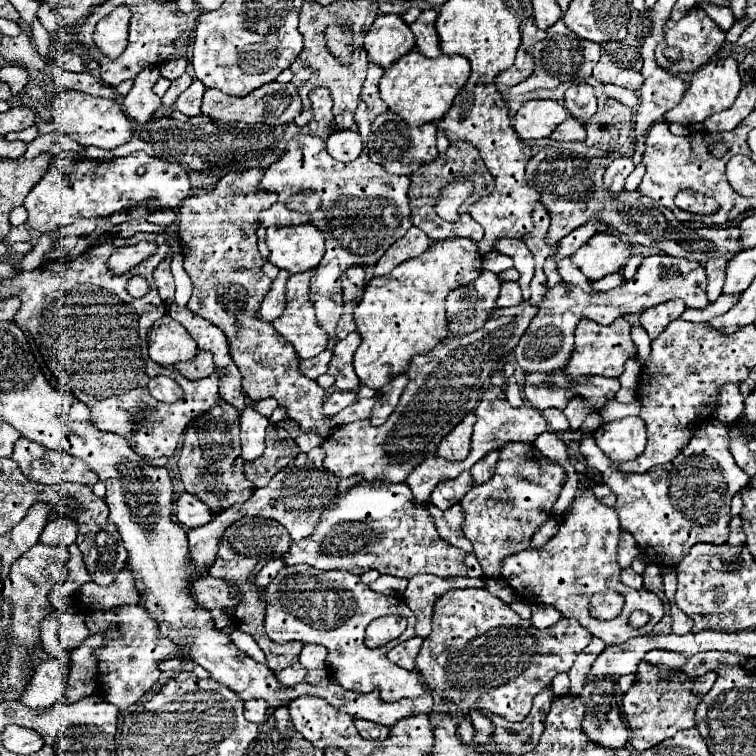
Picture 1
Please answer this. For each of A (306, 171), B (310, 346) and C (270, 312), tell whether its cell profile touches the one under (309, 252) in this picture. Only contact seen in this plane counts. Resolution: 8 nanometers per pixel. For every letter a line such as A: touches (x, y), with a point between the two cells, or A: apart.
A: touches (323, 240)
B: touches (302, 271)
C: touches (286, 270)

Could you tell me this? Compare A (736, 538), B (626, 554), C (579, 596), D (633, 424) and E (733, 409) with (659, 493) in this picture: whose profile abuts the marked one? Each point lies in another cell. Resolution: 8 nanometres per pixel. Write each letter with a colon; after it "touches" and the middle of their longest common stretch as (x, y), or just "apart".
A: touches (729, 529)
B: touches (632, 537)
C: touches (617, 516)
D: touches (603, 451)
E: touches (721, 421)

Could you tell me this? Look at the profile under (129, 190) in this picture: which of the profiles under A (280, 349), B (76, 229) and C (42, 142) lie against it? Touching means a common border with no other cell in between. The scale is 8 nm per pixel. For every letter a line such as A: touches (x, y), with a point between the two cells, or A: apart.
A: touches (184, 199)
B: touches (76, 219)
C: touches (69, 157)

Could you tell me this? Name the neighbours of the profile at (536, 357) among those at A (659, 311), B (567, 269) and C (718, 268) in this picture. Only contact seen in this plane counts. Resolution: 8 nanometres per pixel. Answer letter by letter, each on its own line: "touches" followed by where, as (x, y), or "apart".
A: touches (664, 302)
B: touches (580, 287)
C: touches (705, 284)

